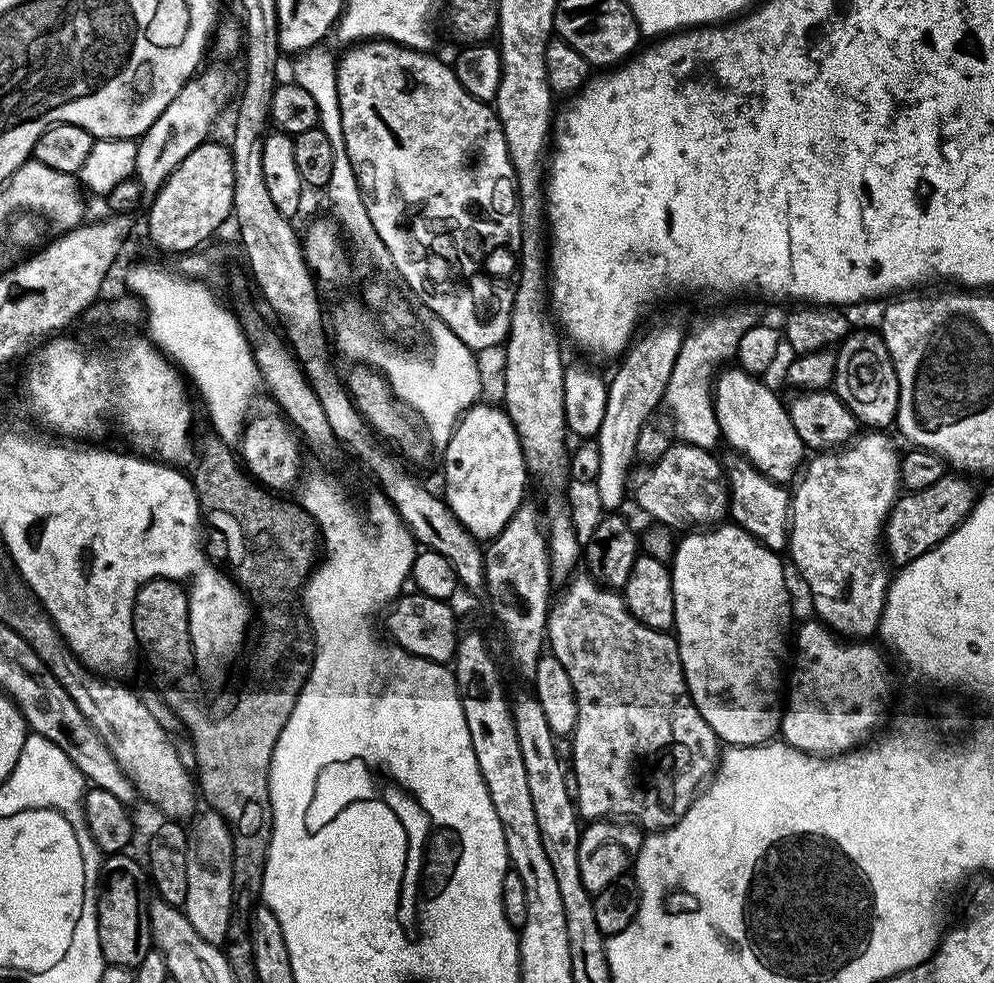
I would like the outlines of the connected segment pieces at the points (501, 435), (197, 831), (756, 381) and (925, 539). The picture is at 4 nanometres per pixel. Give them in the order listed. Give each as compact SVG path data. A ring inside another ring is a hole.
M479 402L458 420L456 428L443 445L444 448L444 492L442 498L448 503L449 510L462 522L477 542L491 542L514 518L520 505L525 503L524 487L530 484L528 468L524 465L524 451L520 445L518 434L514 430L514 422L510 422L503 407L495 404Z
M207 810L190 824L188 838L188 885L182 911L202 938L220 946L225 943L232 918L232 837L229 823L215 810Z
M739 366L725 367L714 380L716 421L720 427L721 437L726 441L726 444L728 440L729 446L733 448L731 450L733 453L749 460L753 468L760 471L762 475L770 477L775 484L787 485L788 480L795 481L797 479L806 460L806 449L802 438L798 438L798 430L794 430L794 422L788 417L786 404L783 404L760 380L762 379L755 375L749 375Z
M946 474L938 482L925 488L908 490L897 499L890 510L888 521L884 523L882 537L886 556L893 565L903 566L922 558L938 542L942 542L972 512L978 499L978 488L971 484L964 474Z

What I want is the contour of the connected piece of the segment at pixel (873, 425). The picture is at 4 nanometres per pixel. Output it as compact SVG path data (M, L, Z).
M853 331L839 345L836 352L836 374L834 377L836 397L856 415L861 425L872 430L884 430L895 425L896 411L900 401L900 387L896 367L888 357L886 342L879 331Z

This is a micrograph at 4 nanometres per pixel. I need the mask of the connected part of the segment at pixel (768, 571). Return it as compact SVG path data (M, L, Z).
M724 522L719 526L709 527L707 530L692 530L681 536L684 537L678 540L670 557L672 589L674 590L674 614L676 615L674 635L677 644L680 646L680 661L684 667L688 693L692 696L692 705L700 711L700 720L708 724L710 730L714 730L714 734L720 737L725 745L745 748L751 744L769 743L780 730L782 697L786 692L786 657L790 652L788 619L793 619L794 616L788 591L784 585L785 561L777 553L771 552L767 546L758 543L746 530L737 528L735 523L732 522Z

